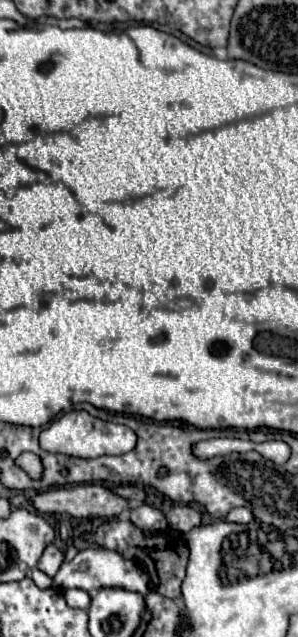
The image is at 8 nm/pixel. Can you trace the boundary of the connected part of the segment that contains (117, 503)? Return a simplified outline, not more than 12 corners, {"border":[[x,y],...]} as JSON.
{"border":[[104,485],[38,493],[40,513],[116,519],[128,501]]}

